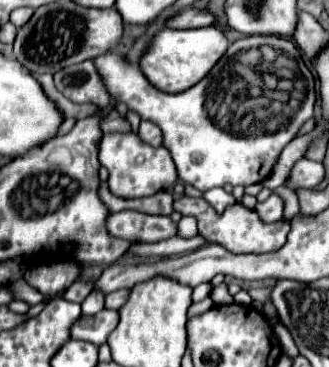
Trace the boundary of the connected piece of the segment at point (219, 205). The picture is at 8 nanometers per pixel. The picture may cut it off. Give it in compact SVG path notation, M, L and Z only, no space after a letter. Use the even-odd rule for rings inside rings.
M212 189L212 191L206 191L204 193L204 199L216 209L216 213L220 215L226 207L230 207L230 205L234 205L234 197L232 197L232 193L228 193L226 189Z

